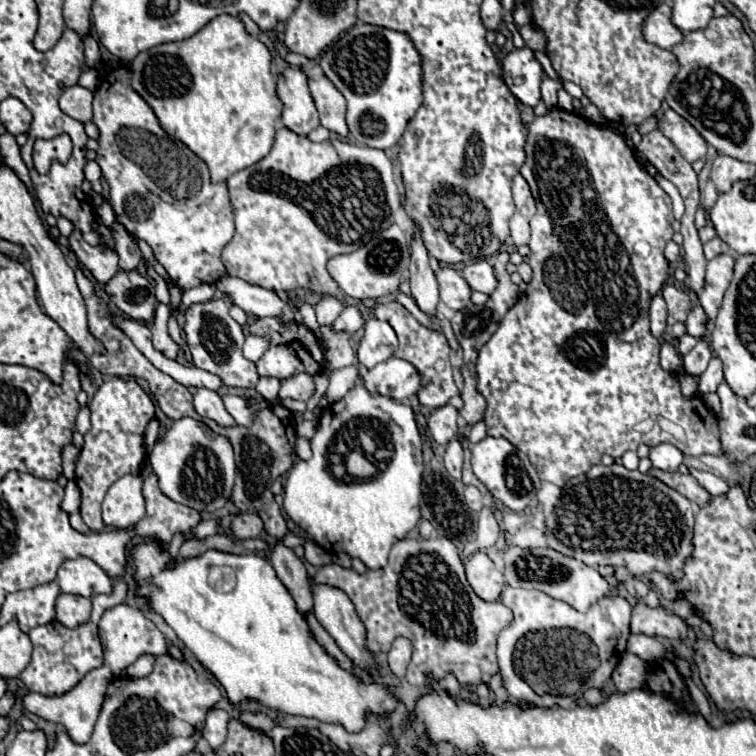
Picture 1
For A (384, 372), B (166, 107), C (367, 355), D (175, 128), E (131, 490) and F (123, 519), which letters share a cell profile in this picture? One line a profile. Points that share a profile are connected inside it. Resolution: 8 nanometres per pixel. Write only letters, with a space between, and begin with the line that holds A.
A
B D
C
E F

